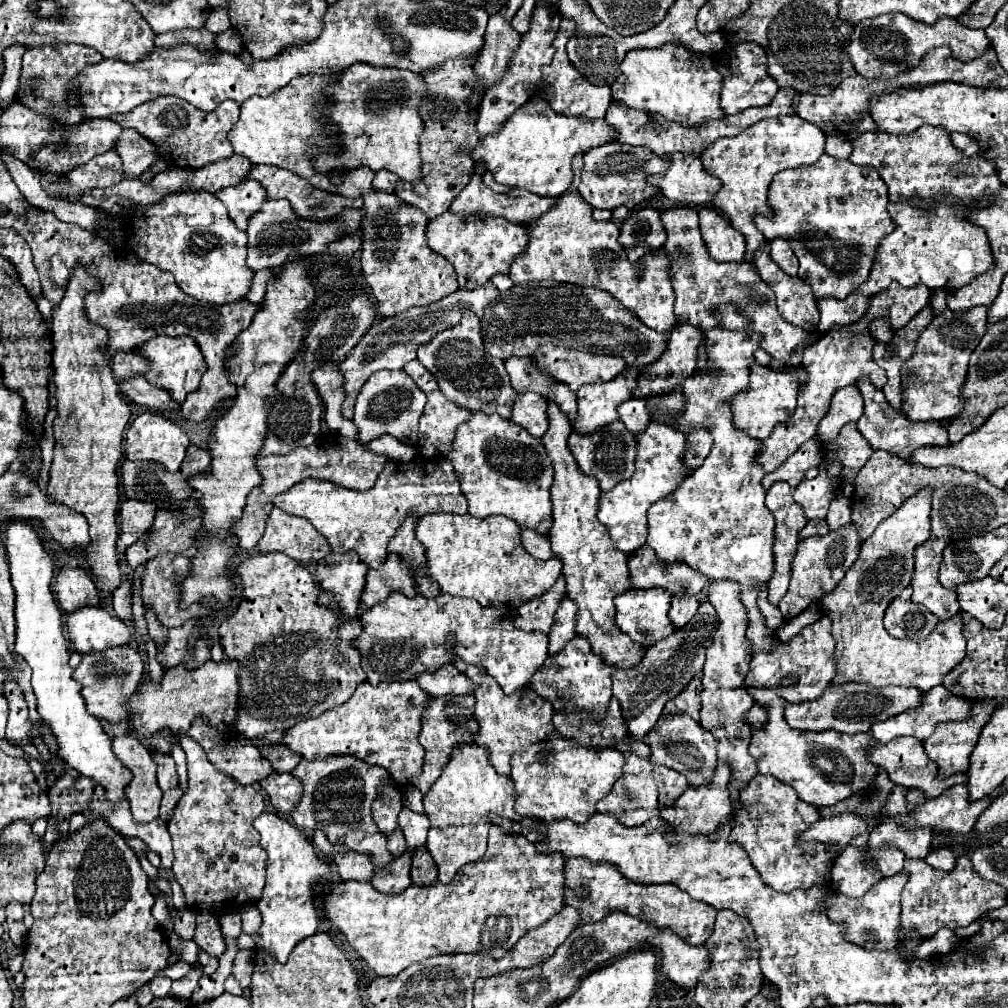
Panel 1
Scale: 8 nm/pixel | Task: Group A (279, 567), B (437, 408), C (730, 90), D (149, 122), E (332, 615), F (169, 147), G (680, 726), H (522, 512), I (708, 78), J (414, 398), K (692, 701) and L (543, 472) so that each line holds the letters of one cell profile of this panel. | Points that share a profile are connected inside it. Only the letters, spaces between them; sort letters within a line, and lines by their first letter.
A E
B
C
D F
G
H L
I
J
K

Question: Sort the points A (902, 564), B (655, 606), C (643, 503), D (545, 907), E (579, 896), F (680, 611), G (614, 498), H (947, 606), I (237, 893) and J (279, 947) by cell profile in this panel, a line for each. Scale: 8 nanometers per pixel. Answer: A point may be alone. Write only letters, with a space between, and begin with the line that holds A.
A
B
C G
D
E
F
H
I
J

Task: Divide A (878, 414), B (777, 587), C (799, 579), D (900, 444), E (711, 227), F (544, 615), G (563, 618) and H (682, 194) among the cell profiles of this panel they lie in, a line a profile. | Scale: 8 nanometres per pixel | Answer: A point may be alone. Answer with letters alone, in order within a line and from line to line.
A D
B
C
E
F
G
H

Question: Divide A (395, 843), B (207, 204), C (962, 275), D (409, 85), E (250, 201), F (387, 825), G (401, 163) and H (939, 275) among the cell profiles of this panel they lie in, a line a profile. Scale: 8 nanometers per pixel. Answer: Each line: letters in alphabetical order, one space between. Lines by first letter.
A
B
C H
D G
E
F

